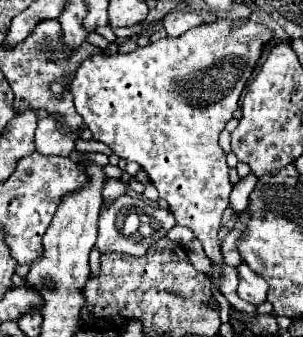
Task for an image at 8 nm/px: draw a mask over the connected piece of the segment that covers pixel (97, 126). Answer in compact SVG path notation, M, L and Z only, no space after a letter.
M219 18L215 22L191 28L179 38L163 38L129 54L91 56L81 64L71 84L75 108L83 116L87 128L93 132L93 138L107 144L119 158L137 162L147 172L151 184L159 192L159 198L167 200L177 224L191 228L193 234L201 240L205 254L223 268L223 296L231 302L231 306L247 314L257 314L255 306L237 296L237 268L229 268L223 264L221 248L217 242L221 218L225 208L229 206L229 194L233 190L229 182L229 166L225 162L225 152L217 140L227 120L233 116L241 90L245 88L259 60L261 48L269 38L271 32L267 26L247 20L235 28L231 20Z

